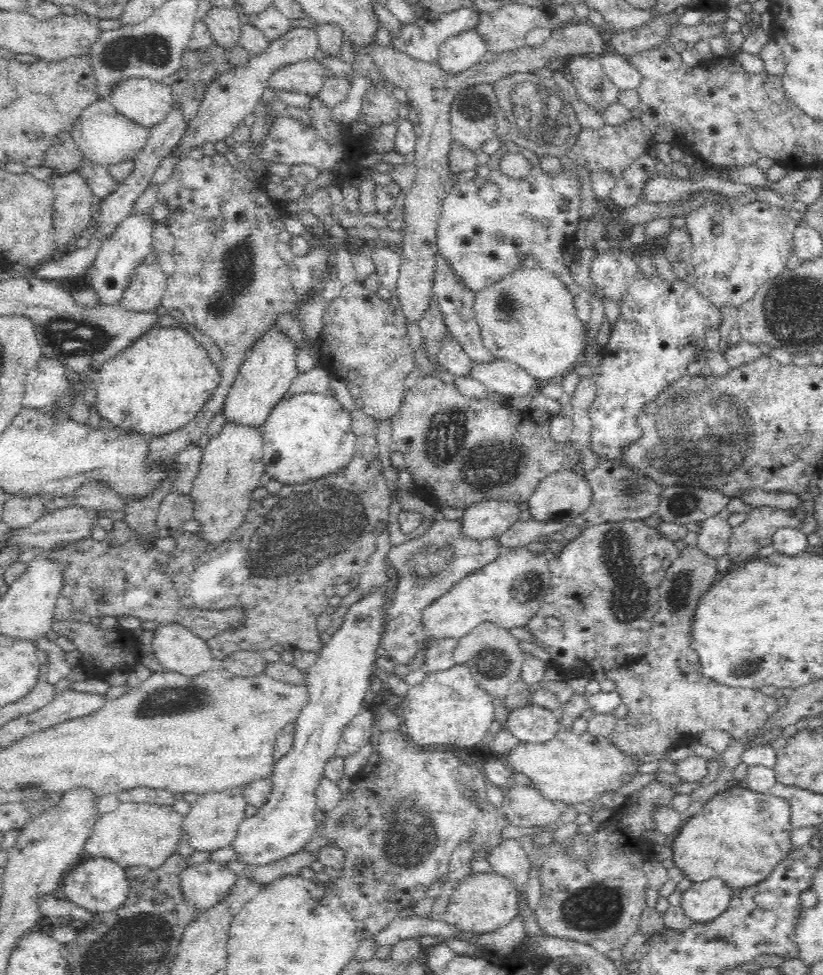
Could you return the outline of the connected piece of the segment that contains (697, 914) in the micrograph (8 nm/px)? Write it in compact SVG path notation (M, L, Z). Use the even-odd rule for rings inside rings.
M720 877L695 882L681 896L681 907L696 923L716 920L732 902L736 888Z

